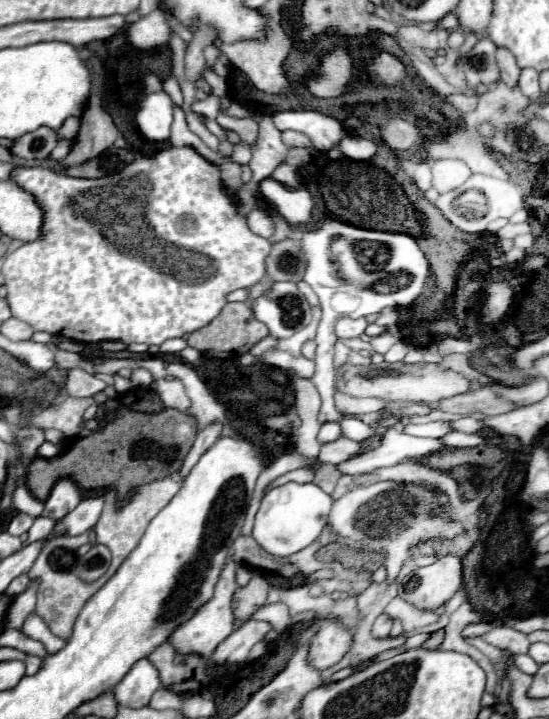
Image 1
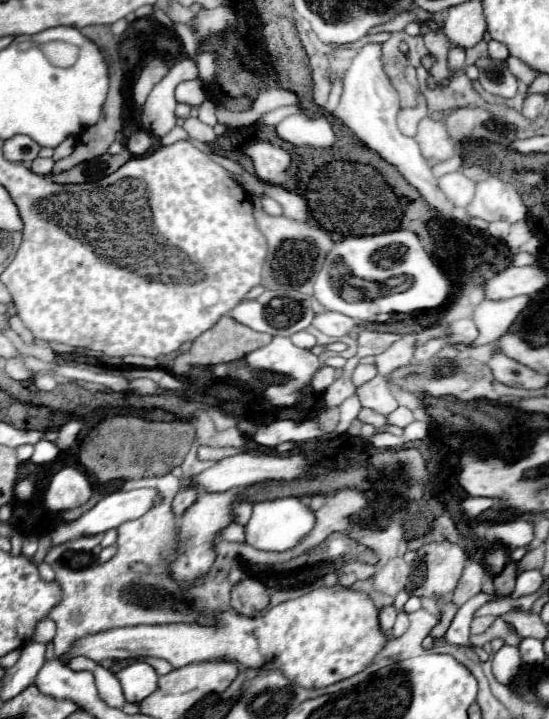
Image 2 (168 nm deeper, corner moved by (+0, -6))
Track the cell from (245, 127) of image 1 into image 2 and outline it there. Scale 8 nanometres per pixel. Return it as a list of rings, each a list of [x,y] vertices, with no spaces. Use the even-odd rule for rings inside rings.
[[[205,101],[199,109],[199,119],[203,121],[203,123],[207,123],[207,125],[215,125],[217,123],[217,117],[215,117],[215,105],[211,103],[211,101]]]

